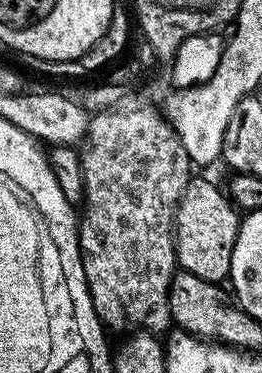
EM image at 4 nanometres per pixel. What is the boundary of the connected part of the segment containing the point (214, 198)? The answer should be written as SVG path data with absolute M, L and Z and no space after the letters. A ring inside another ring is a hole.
M192 177L175 207L173 233L175 256L182 269L201 276L201 280L222 283L231 273L231 257L237 244L241 214L222 189L207 178Z

